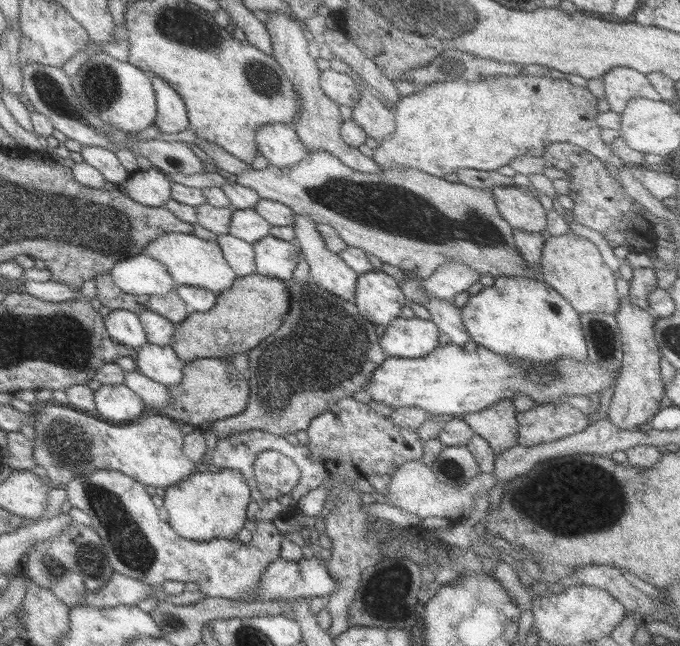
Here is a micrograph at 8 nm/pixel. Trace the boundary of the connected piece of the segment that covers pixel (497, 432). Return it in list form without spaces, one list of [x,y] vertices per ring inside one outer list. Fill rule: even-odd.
[[[501,400],[494,406],[458,418],[490,443],[495,454],[502,454],[505,450],[517,445],[518,427],[517,411],[511,400]]]

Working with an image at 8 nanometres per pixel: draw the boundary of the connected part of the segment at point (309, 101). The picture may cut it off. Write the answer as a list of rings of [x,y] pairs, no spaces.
[[[287,11],[270,12],[266,28],[272,41],[272,54],[284,71],[286,78],[292,83],[299,102],[296,120],[293,128],[298,138],[304,144],[307,152],[328,152],[338,162],[344,164],[356,172],[374,174],[380,172],[380,167],[374,162],[374,158],[368,158],[361,154],[357,148],[350,148],[340,138],[340,126],[343,124],[339,105],[330,100],[319,85],[321,70],[318,68],[316,59],[310,57],[310,42],[304,37],[302,22],[293,18]]]

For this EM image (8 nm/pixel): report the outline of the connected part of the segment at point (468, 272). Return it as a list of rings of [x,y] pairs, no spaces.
[[[446,262],[423,282],[423,290],[440,300],[453,301],[456,294],[468,290],[480,275],[462,263]]]

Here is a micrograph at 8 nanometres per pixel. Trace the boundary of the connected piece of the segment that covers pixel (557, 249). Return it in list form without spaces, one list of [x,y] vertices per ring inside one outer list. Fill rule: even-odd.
[[[571,230],[560,236],[550,235],[542,249],[540,266],[542,281],[559,292],[580,315],[593,312],[615,314],[618,310],[617,278],[603,262],[598,247],[590,239]]]

